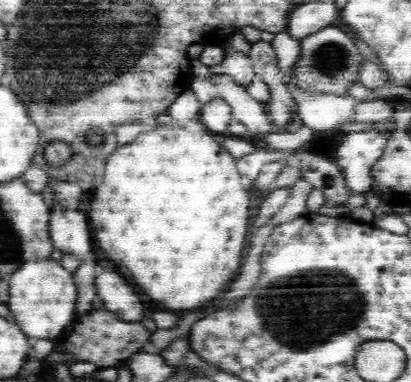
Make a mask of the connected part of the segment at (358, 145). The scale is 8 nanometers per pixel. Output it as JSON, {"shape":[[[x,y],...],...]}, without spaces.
{"shape":[[[372,128],[346,134],[335,150],[336,165],[353,193],[372,189],[372,167],[382,157],[387,146],[387,132]]]}

